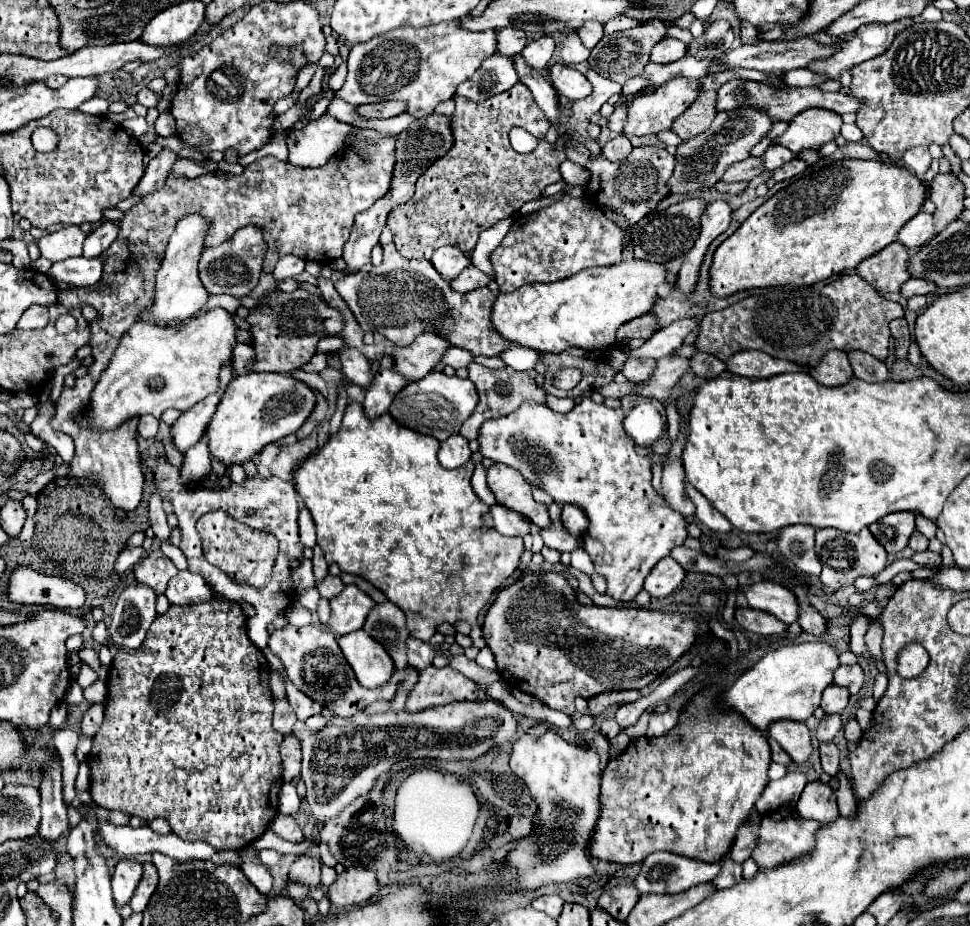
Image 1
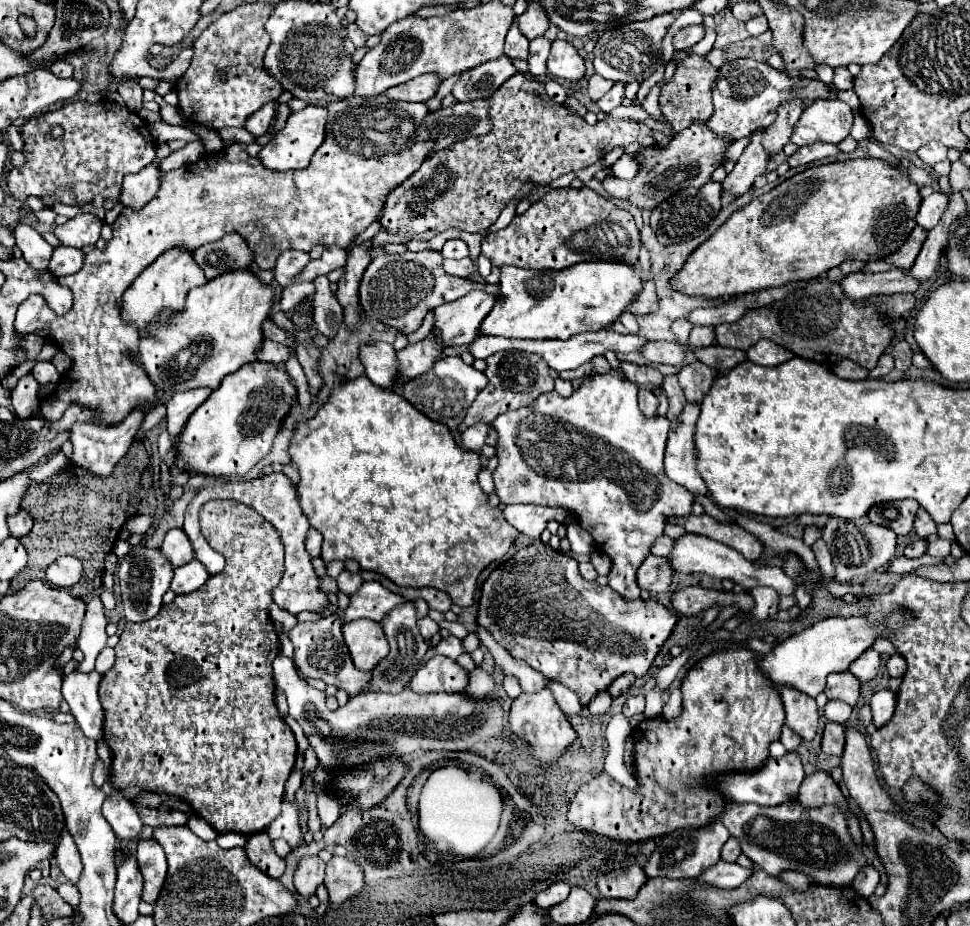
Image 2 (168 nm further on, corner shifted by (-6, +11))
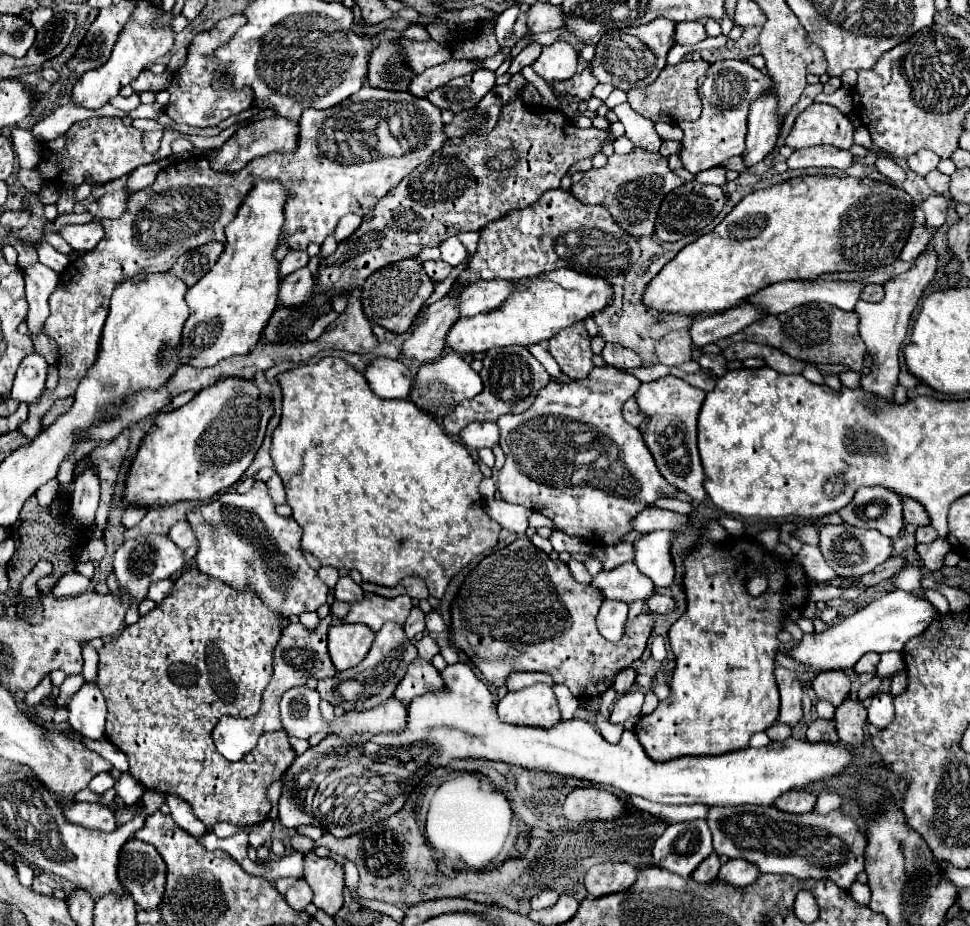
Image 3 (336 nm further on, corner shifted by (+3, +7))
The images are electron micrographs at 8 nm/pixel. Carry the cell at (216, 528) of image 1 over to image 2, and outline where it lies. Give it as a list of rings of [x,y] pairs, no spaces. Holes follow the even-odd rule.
[[[214,500],[206,502],[200,508],[200,524],[202,534],[210,542],[210,546],[224,554],[226,568],[220,574],[214,574],[202,584],[202,588],[176,596],[174,602],[160,608],[160,612],[148,620],[148,622],[128,622],[124,626],[124,632],[120,634],[120,642],[114,646],[116,650],[116,662],[114,666],[102,676],[100,684],[100,696],[102,706],[106,712],[104,722],[104,738],[108,746],[114,752],[114,772],[112,772],[112,784],[122,790],[128,784],[140,784],[142,788],[158,794],[172,794],[184,802],[188,802],[200,818],[204,818],[216,832],[240,832],[240,834],[256,834],[262,832],[278,814],[282,804],[282,792],[284,782],[288,780],[294,762],[296,762],[296,738],[288,724],[280,718],[276,704],[274,704],[274,678],[272,678],[272,660],[276,654],[280,654],[280,640],[274,630],[274,622],[270,620],[270,606],[272,606],[272,590],[278,586],[282,574],[284,574],[284,556],[282,556],[282,542],[278,540],[278,534],[266,520],[262,520],[254,510],[246,508],[244,504],[238,504],[234,500]]]

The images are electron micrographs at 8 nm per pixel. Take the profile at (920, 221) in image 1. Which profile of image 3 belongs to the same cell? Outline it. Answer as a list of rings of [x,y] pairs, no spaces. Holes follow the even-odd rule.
[[[929,196],[927,200],[923,200],[919,204],[923,216],[925,216],[925,224],[927,226],[943,226],[945,218],[947,218],[947,208],[949,208],[949,196]]]

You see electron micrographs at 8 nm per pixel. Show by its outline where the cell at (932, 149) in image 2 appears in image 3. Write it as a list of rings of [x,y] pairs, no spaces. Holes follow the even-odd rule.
[[[921,150],[921,152],[915,152],[913,156],[909,156],[909,168],[921,176],[925,176],[927,172],[935,170],[937,164],[939,164],[939,156],[935,152],[929,152],[929,150]]]

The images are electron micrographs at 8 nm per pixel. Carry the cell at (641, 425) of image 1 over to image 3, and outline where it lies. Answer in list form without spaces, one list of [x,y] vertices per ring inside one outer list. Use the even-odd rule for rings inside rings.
[[[605,344],[601,356],[603,356],[603,360],[607,364],[611,364],[611,366],[615,366],[619,370],[631,370],[631,368],[641,368],[643,366],[641,358],[635,352],[627,350],[627,348],[619,346],[619,344]]]

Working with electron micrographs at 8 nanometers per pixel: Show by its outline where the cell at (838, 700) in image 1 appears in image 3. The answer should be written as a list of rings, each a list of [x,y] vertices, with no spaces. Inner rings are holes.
[[[843,672],[843,676],[815,676],[811,686],[813,686],[817,698],[829,700],[833,706],[841,706],[845,702],[845,698],[849,698],[851,680],[845,672]]]

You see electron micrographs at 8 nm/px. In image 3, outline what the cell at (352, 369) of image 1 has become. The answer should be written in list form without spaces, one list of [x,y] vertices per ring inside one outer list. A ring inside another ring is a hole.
[[[377,356],[365,368],[363,376],[379,398],[407,398],[413,382],[413,376],[403,362],[385,356]]]

